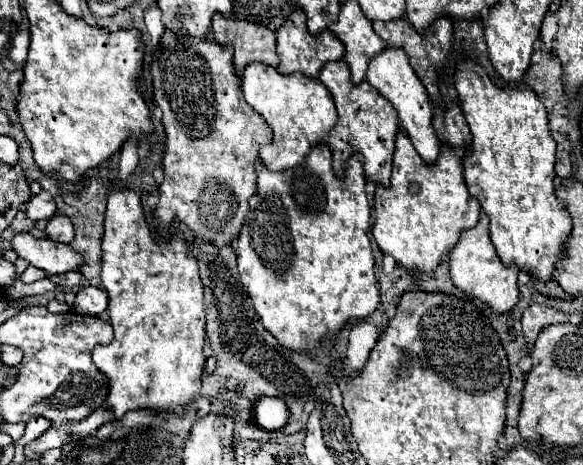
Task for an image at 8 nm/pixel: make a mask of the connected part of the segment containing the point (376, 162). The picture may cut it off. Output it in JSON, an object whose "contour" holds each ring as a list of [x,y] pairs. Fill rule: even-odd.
{"contour":[[[338,59],[334,63],[326,63],[326,67],[322,67],[322,75],[318,77],[328,91],[334,97],[336,103],[336,111],[338,111],[338,123],[336,127],[332,127],[332,131],[328,133],[328,145],[334,151],[334,171],[342,171],[346,159],[354,153],[360,151],[364,155],[364,173],[368,179],[372,179],[376,185],[388,185],[390,181],[390,171],[392,171],[392,155],[394,155],[394,139],[398,133],[398,115],[392,107],[390,101],[386,101],[380,93],[378,93],[366,80],[362,81],[360,85],[354,85],[348,73],[348,65],[344,59]]]}

